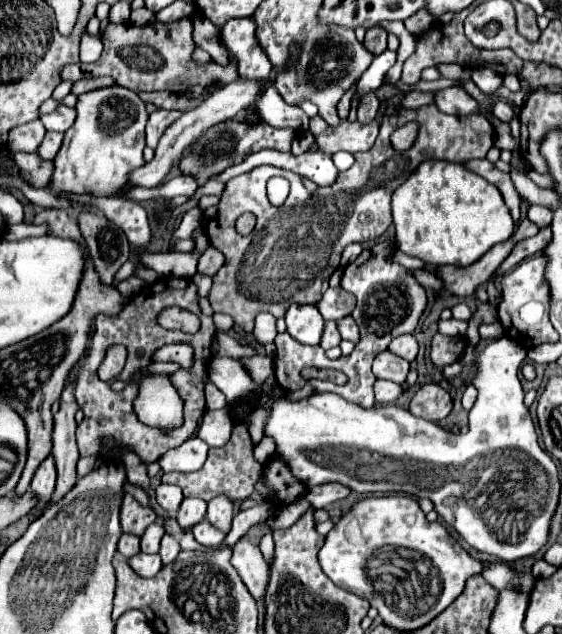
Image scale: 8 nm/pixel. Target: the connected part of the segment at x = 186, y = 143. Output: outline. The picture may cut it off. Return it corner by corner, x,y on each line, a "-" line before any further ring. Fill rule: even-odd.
237,79
229,85
225,85
221,91
217,91
209,99
205,99
199,107
183,113
171,127
167,127
167,131
163,133
163,137
161,137
161,141
155,149
153,161
149,161
143,167
139,167
137,171
133,171
129,175
129,181
133,185
141,185
141,187
157,187
171,173
175,161
179,161
187,153
191,143
195,143
195,139
199,139
199,135
203,135
203,131
207,131
207,127
213,127
215,123
221,123
221,121
227,121
227,119
235,119
235,115
239,111
243,111
247,105
251,105
259,95
261,95
261,85
255,83
255,81

